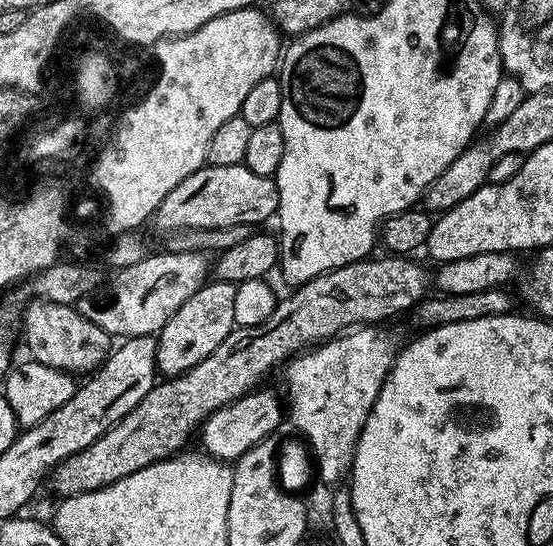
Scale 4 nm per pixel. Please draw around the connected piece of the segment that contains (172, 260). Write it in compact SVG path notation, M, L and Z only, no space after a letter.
M165 250L163 254L150 253L142 261L121 268L115 274L118 276L114 279L114 292L107 303L97 307L90 297L83 297L76 304L78 310L85 319L100 325L100 329L104 329L111 337L131 339L137 335L157 336L172 317L172 313L176 313L176 309L180 309L180 305L184 305L184 301L188 301L188 297L192 297L192 293L196 293L196 289L200 289L207 282L212 271L207 252Z

